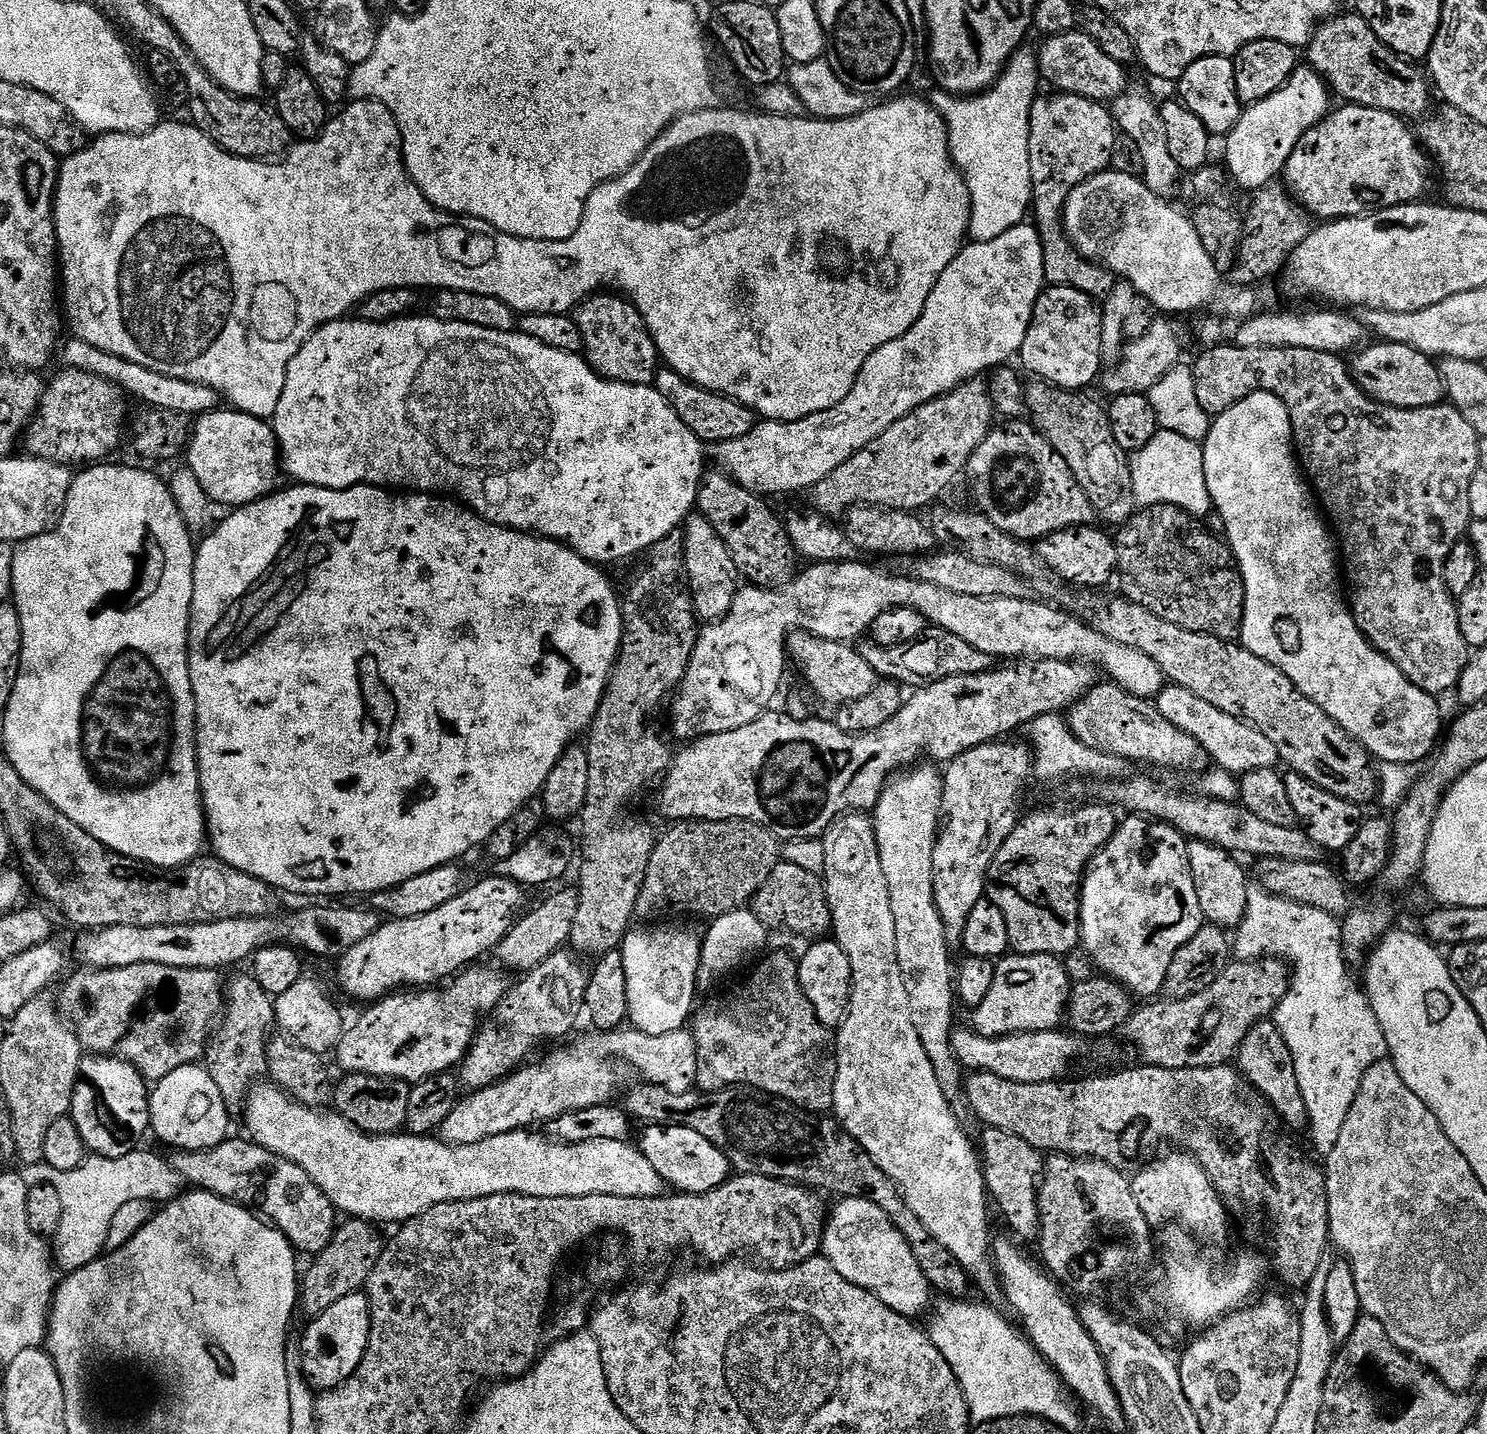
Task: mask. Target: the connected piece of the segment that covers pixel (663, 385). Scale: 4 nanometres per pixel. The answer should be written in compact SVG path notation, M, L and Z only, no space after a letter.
M664 366L656 373L654 387L670 402L670 406L682 418L682 422L696 436L705 442L711 442L719 446L725 440L742 438L742 434L750 434L752 427L758 422L758 417L752 409L744 404L737 404L729 396L723 396L721 392L711 392L700 388L697 384L691 384L686 378L682 378L671 368Z

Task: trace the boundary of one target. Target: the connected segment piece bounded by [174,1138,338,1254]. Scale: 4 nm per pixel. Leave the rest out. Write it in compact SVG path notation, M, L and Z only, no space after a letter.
M229 1138L216 1148L197 1152L177 1151L174 1163L178 1174L193 1189L212 1192L263 1214L280 1229L297 1253L319 1254L326 1250L338 1227L338 1213L330 1198L322 1194L302 1166L266 1150L261 1144L252 1143L251 1139L243 1139Z

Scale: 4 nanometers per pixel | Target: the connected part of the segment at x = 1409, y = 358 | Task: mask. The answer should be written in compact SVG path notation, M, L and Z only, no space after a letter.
M1369 343L1368 348L1368 384L1366 391L1379 404L1389 404L1395 408L1418 410L1435 408L1446 400L1444 379L1439 363L1433 357L1414 350L1414 346L1401 344Z

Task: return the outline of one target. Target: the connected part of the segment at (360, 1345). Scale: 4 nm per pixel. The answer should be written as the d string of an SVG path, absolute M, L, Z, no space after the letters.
M363 1291L346 1294L346 1298L338 1298L338 1302L334 1302L334 1306L320 1308L317 1313L317 1316L309 1322L308 1329L305 1330L304 1337L300 1340L300 1349L298 1349L300 1369L304 1372L304 1379L312 1385L313 1389L329 1392L331 1388L336 1388L342 1382L346 1382L346 1378L350 1378L350 1374L354 1374L354 1370L358 1370L358 1366L366 1354L372 1315L368 1309L367 1295Z

